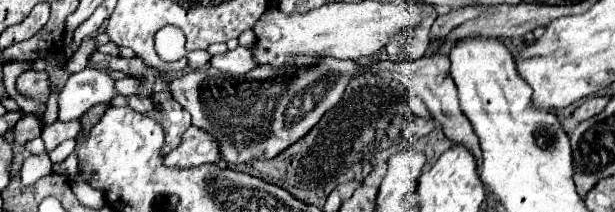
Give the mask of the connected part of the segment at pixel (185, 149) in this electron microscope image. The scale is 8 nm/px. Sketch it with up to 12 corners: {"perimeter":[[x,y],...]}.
{"perimeter":[[188,127],[166,155],[168,167],[196,167],[220,159],[218,141]]}

